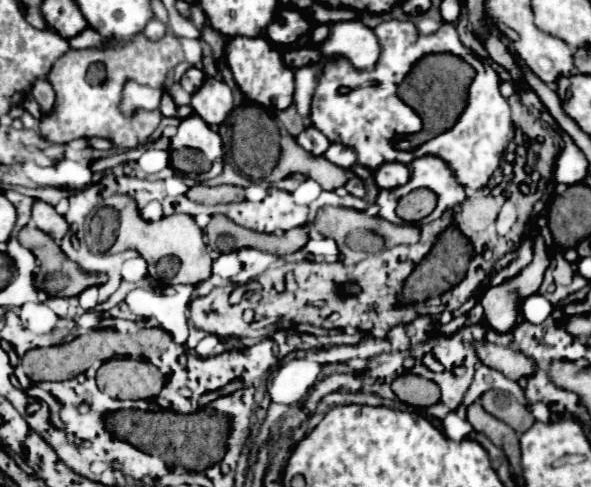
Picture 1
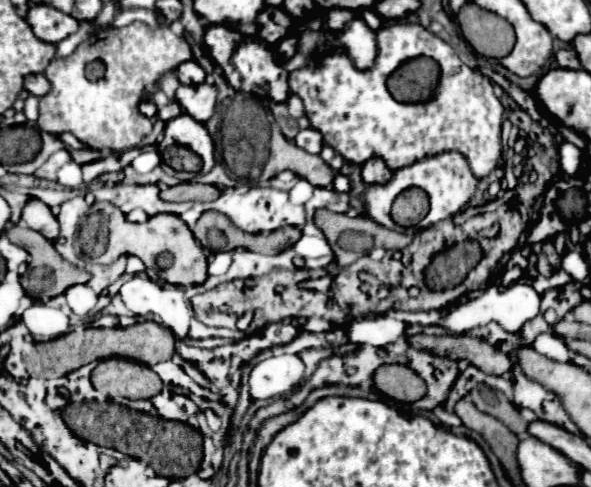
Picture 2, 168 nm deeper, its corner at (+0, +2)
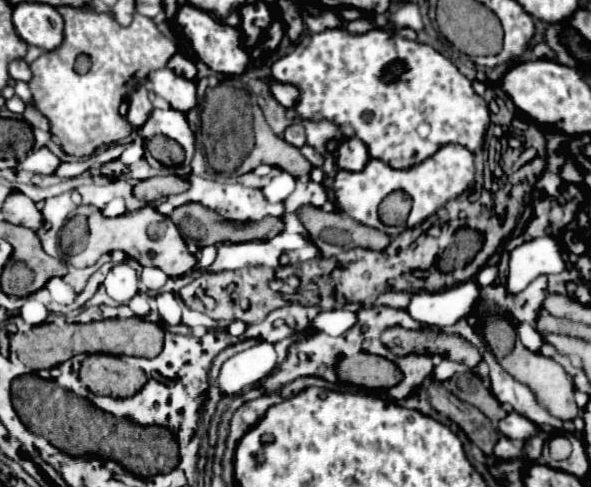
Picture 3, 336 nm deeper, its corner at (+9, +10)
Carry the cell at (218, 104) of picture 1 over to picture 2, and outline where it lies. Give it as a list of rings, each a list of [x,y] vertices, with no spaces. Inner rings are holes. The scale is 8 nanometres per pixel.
[[[208,83],[190,85],[190,87],[180,85],[176,89],[176,99],[182,105],[182,109],[186,109],[186,113],[200,123],[206,123],[214,115],[216,97],[218,97],[218,89]]]

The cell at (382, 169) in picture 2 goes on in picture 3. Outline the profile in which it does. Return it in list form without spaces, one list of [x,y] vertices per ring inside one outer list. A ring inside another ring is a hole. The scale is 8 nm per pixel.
[[[357,137],[341,139],[337,149],[335,149],[335,161],[337,161],[339,169],[359,171],[359,169],[363,169],[367,165],[369,151],[367,151],[365,143],[359,141]]]

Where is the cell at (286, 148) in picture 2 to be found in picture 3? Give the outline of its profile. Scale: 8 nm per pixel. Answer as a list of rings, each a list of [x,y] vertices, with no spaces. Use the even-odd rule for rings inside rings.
[[[253,101],[253,131],[255,131],[255,147],[247,155],[247,159],[241,163],[241,167],[235,171],[235,175],[243,175],[253,171],[257,165],[273,165],[279,167],[293,177],[307,177],[311,171],[311,163],[301,155],[301,151],[293,145],[289,145],[285,139],[277,137],[271,127],[267,125],[259,105]]]

